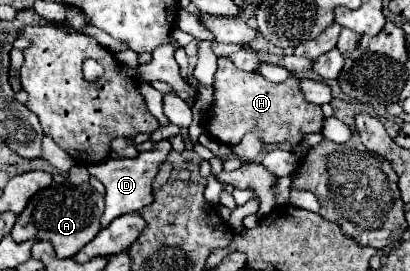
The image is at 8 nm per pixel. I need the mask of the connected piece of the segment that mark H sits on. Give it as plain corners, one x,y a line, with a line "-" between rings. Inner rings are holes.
218,58
218,70
214,80
214,102
208,112
206,132
222,144
234,146
246,132
260,132
266,144
300,142
302,134
322,132
324,114
320,106
310,104
298,92
298,76
290,76
282,84
266,80
258,72
244,72
228,58

